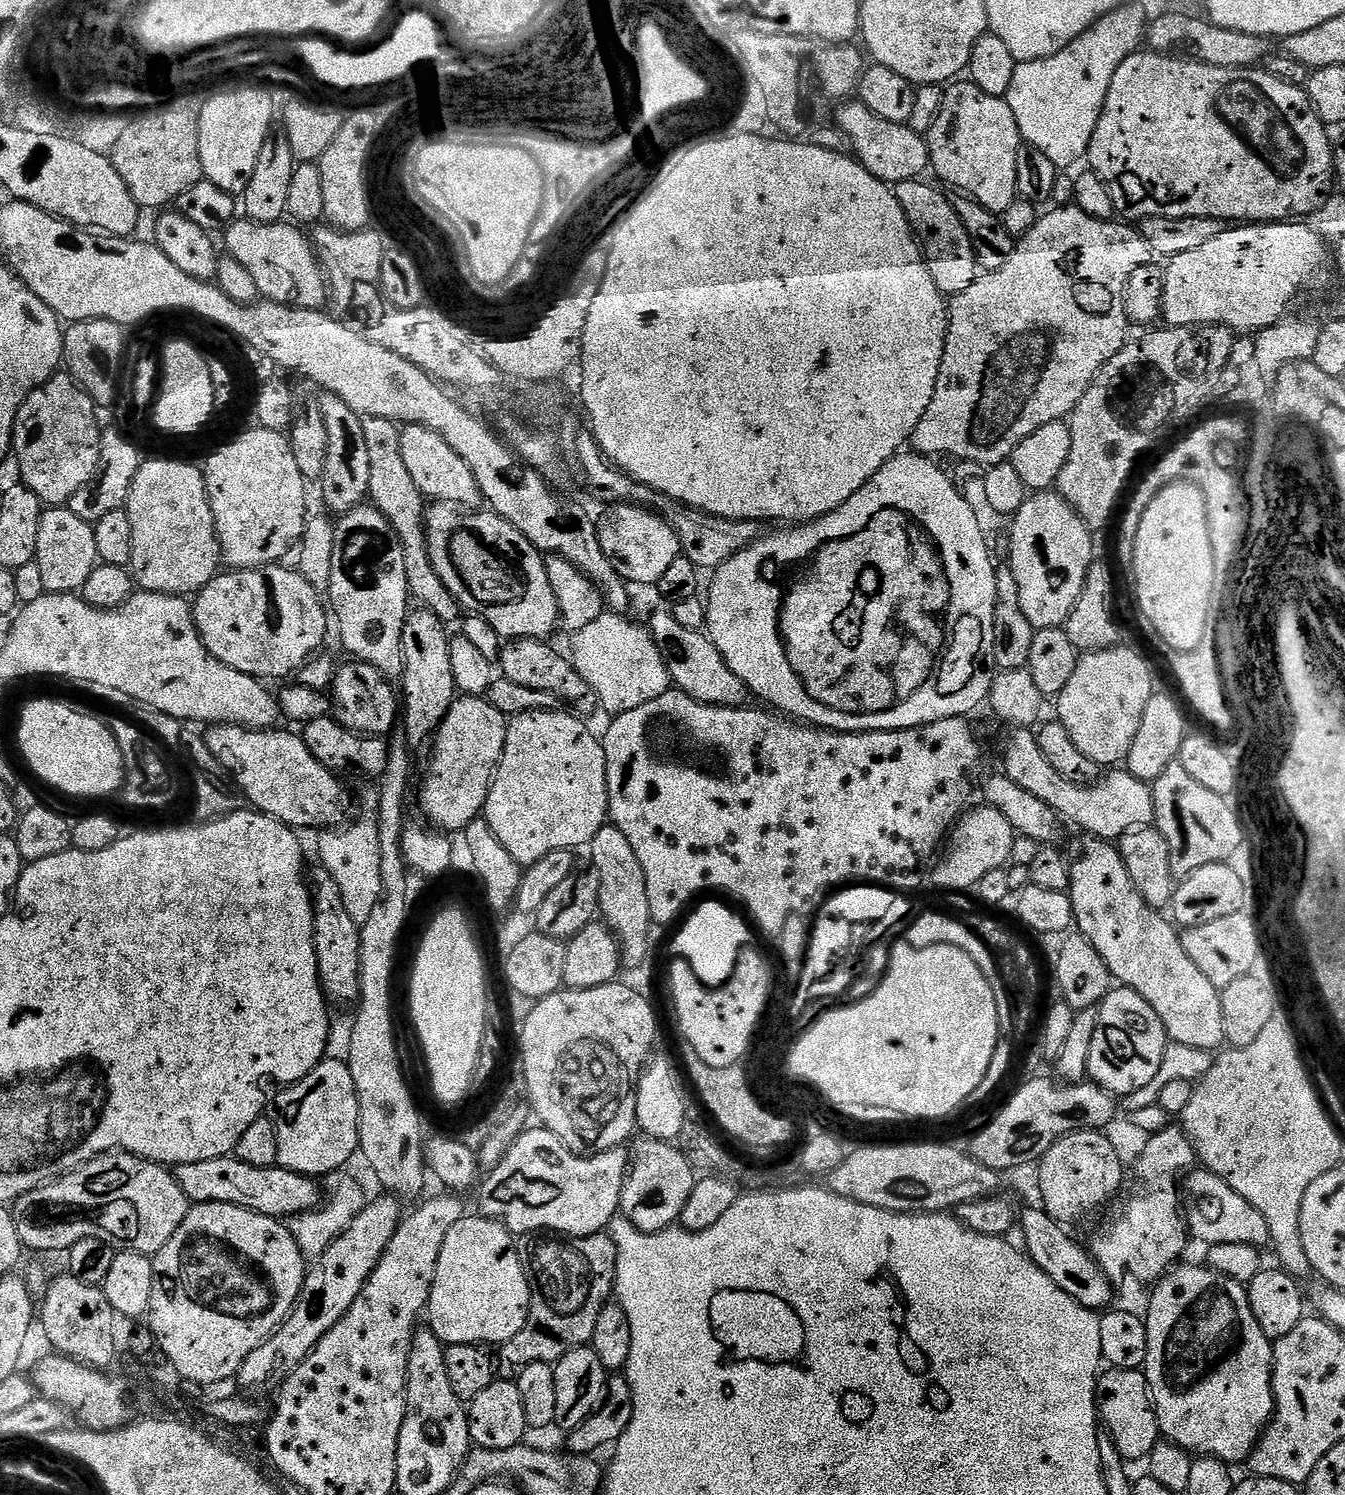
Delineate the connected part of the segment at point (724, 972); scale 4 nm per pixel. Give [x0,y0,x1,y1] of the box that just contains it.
[676,904,749,988]

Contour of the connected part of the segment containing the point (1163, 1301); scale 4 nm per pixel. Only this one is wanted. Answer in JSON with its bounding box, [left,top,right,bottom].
[1142,1264,1276,1466]

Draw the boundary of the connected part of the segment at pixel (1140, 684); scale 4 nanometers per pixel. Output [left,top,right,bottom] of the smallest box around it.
[1055,646,1154,766]

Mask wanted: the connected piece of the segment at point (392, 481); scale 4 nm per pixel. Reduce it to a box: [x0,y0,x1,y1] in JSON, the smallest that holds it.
[362,416,462,621]

